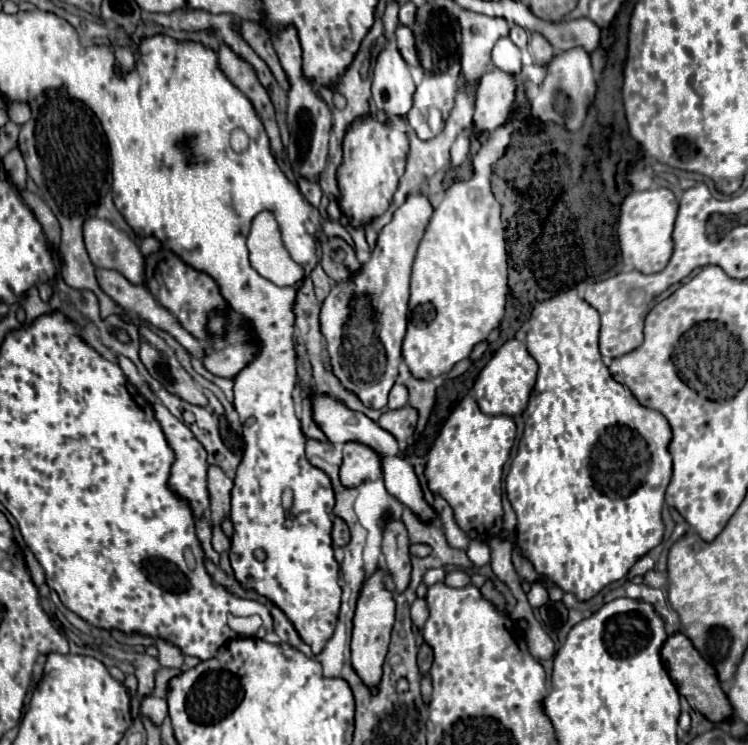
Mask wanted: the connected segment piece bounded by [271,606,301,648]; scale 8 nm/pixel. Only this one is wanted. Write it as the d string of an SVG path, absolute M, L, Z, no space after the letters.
M273 606L271 608L271 616L275 620L275 634L281 638L281 640L287 640L293 648L297 648L301 644L301 638L297 634L297 630L293 628L293 624L287 620L287 616L277 608Z

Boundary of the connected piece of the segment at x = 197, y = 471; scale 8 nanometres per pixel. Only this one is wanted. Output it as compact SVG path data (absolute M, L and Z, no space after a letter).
M157 404L153 406L155 408L155 418L159 420L163 432L165 432L165 438L169 442L169 446L173 448L175 452L175 462L171 466L171 476L169 476L169 488L173 494L177 494L179 498L183 498L193 516L197 520L201 520L205 516L205 512L209 510L209 490L207 490L207 452L203 450L203 446L193 438L191 430L181 422L177 420L171 412L167 412L167 408L163 408L163 404Z

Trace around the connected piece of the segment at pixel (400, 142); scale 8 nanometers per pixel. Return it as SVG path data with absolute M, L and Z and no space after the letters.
M365 116L353 122L343 140L343 164L337 168L341 208L351 218L353 226L365 226L371 216L379 216L389 208L399 178L405 172L407 148L405 122L401 118L379 122L371 116Z

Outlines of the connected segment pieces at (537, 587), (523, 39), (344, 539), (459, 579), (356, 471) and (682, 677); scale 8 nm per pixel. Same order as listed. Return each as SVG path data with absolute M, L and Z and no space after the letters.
M533 584L527 598L529 598L529 604L533 608L539 608L539 606L543 606L547 602L547 590L541 584Z
M511 26L511 32L509 32L509 38L521 48L521 50L525 50L527 48L527 42L529 42L529 36L527 36L527 32L521 28L521 26Z
M333 518L333 546L345 546L349 542L349 528L343 520Z
M451 570L445 578L445 584L447 586L453 586L453 588L461 588L461 586L467 586L471 582L471 576L463 570Z
M347 442L343 448L343 464L339 470L345 488L357 488L365 480L381 478L379 454L359 442Z
M675 632L671 634L663 648L661 648L661 660L673 680L673 684L677 686L679 694L687 698L687 702L691 704L693 710L699 710L705 718L709 718L711 722L721 722L725 718L731 716L731 704L727 700L727 696L723 694L719 680L717 680L717 672L715 668L711 668L711 664L707 664L699 652L695 650L695 646L691 644L691 640L683 634L683 632Z

